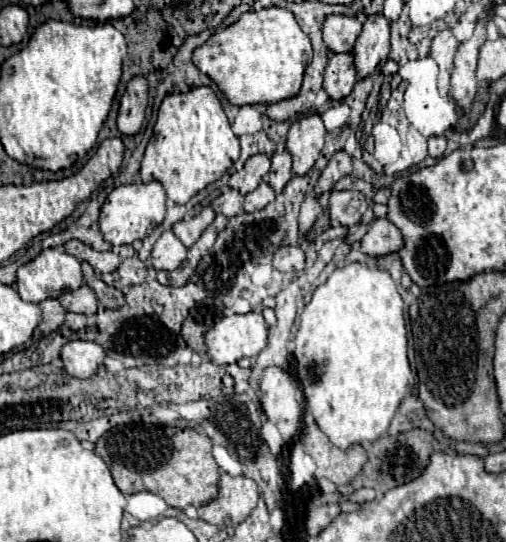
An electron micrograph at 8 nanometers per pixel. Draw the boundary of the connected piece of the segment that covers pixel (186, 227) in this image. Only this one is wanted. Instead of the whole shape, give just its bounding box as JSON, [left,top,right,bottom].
[173,207,215,247]

